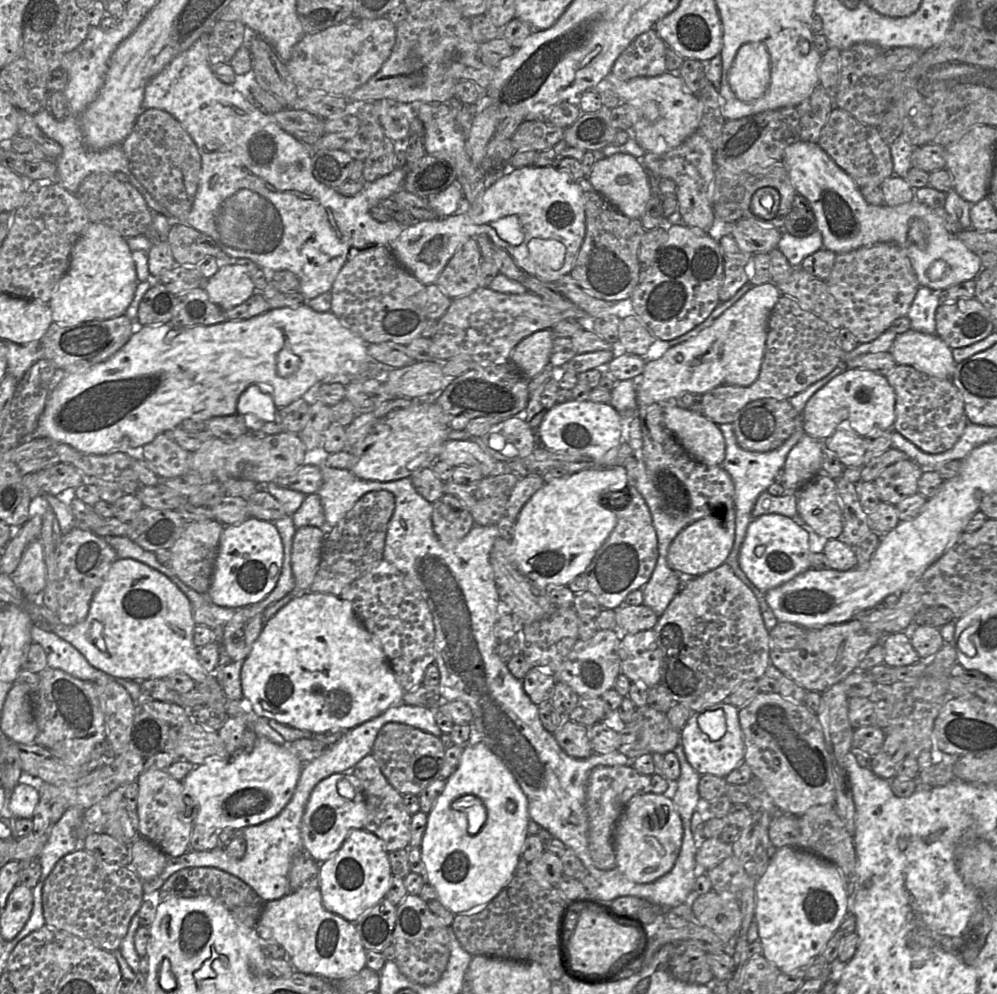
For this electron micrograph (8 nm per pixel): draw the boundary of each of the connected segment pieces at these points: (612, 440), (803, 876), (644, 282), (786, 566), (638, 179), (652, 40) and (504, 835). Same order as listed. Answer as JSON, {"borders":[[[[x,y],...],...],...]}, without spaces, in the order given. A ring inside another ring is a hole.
{"borders":[[[[570,400],[555,404],[544,416],[538,428],[540,444],[559,454],[591,459],[602,467],[613,467],[618,453],[622,418],[610,404]]],[[[784,846],[782,848],[778,848],[770,860],[764,874],[759,877],[756,882],[754,919],[756,920],[758,926],[759,940],[763,946],[762,954],[770,963],[778,967],[778,969],[783,973],[790,973],[794,970],[803,969],[811,959],[821,955],[832,935],[839,930],[839,926],[847,912],[848,895],[845,891],[844,882],[838,867],[834,863],[796,846]]],[[[671,225],[651,265],[640,271],[630,300],[635,315],[653,334],[670,341],[702,323],[718,306],[723,279],[724,261],[719,243],[699,228]]],[[[770,513],[755,517],[748,525],[739,552],[739,565],[762,592],[793,579],[810,568],[810,535],[790,517]]],[[[626,153],[604,157],[594,163],[587,179],[593,188],[621,214],[631,219],[640,219],[644,214],[646,204],[651,198],[651,188],[641,160]]],[[[651,28],[624,49],[610,73],[621,81],[628,81],[637,77],[659,76],[666,71],[666,44]]],[[[478,742],[476,744],[470,745],[467,744],[464,746],[464,751],[460,763],[456,770],[451,774],[451,776],[446,779],[445,788],[442,793],[436,799],[431,811],[427,814],[427,824],[426,829],[422,838],[420,845],[421,858],[424,863],[424,876],[426,882],[432,885],[438,896],[440,897],[441,902],[446,906],[452,913],[456,914],[472,914],[481,911],[486,907],[500,892],[501,890],[511,881],[515,876],[515,868],[519,859],[521,858],[522,849],[526,841],[528,834],[528,823],[530,820],[528,814],[528,800],[521,787],[515,780],[513,774],[505,766],[505,764],[497,757],[484,742]],[[466,795],[474,795],[479,798],[486,810],[486,818],[483,826],[476,834],[469,834],[468,832],[468,808],[470,810],[475,810],[475,806],[471,807],[466,806],[467,811],[458,810],[452,808],[451,804],[458,798]]]]}

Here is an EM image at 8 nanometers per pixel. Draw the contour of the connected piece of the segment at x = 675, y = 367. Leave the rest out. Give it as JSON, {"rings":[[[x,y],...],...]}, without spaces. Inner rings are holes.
{"rings":[[[774,283],[754,286],[710,327],[701,331],[696,337],[669,348],[659,359],[647,363],[639,375],[642,378],[637,382],[637,405],[662,403],[681,393],[702,395],[722,385],[744,387],[754,383],[759,376],[764,358],[768,319],[780,296],[782,294]]]}

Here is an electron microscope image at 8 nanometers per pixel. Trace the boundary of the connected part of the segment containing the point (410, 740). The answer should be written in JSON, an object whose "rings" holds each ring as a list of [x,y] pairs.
{"rings":[[[389,722],[380,729],[372,749],[372,754],[383,775],[401,795],[419,795],[428,785],[436,780],[442,779],[441,769],[444,762],[445,751],[446,748],[439,737],[407,724]]]}

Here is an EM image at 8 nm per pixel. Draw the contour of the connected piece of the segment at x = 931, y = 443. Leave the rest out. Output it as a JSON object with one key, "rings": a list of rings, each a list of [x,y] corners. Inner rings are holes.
{"rings":[[[896,365],[886,376],[895,392],[896,418],[892,430],[922,451],[939,454],[950,450],[968,423],[960,391],[949,379],[939,379],[908,365]]]}

